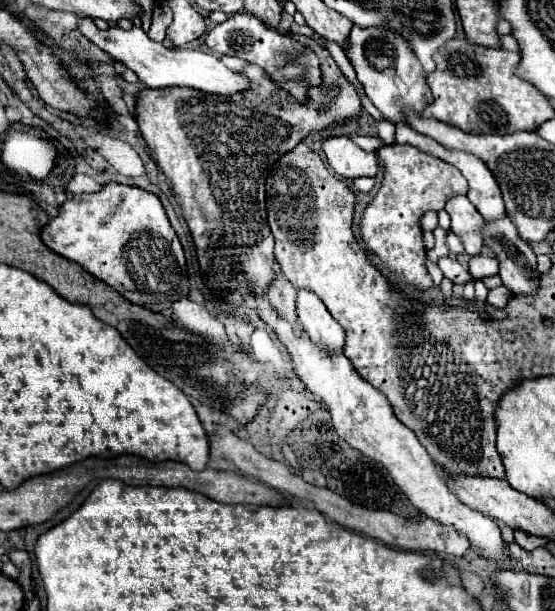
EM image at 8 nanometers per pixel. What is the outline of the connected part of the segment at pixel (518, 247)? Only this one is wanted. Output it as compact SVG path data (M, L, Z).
M501 217L497 221L487 221L483 225L483 245L489 247L497 261L499 261L499 275L503 279L503 285L511 291L511 293L523 293L523 295L533 295L539 287L539 271L537 271L537 263L535 263L535 251L533 247L523 241L517 233L515 223L509 217Z

